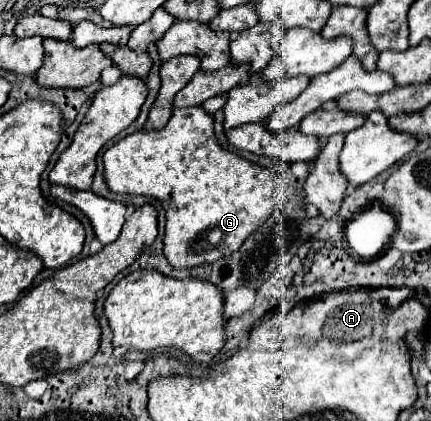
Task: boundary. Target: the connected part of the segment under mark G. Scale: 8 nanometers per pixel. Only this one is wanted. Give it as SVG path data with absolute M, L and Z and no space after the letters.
M200 106L174 108L172 118L162 130L138 130L122 138L104 152L102 164L104 180L110 192L152 196L162 202L168 226L164 236L164 256L174 270L194 268L234 254L244 240L270 216L274 208L272 192L280 184L276 172L250 164L248 160L222 150L214 138L214 118Z

